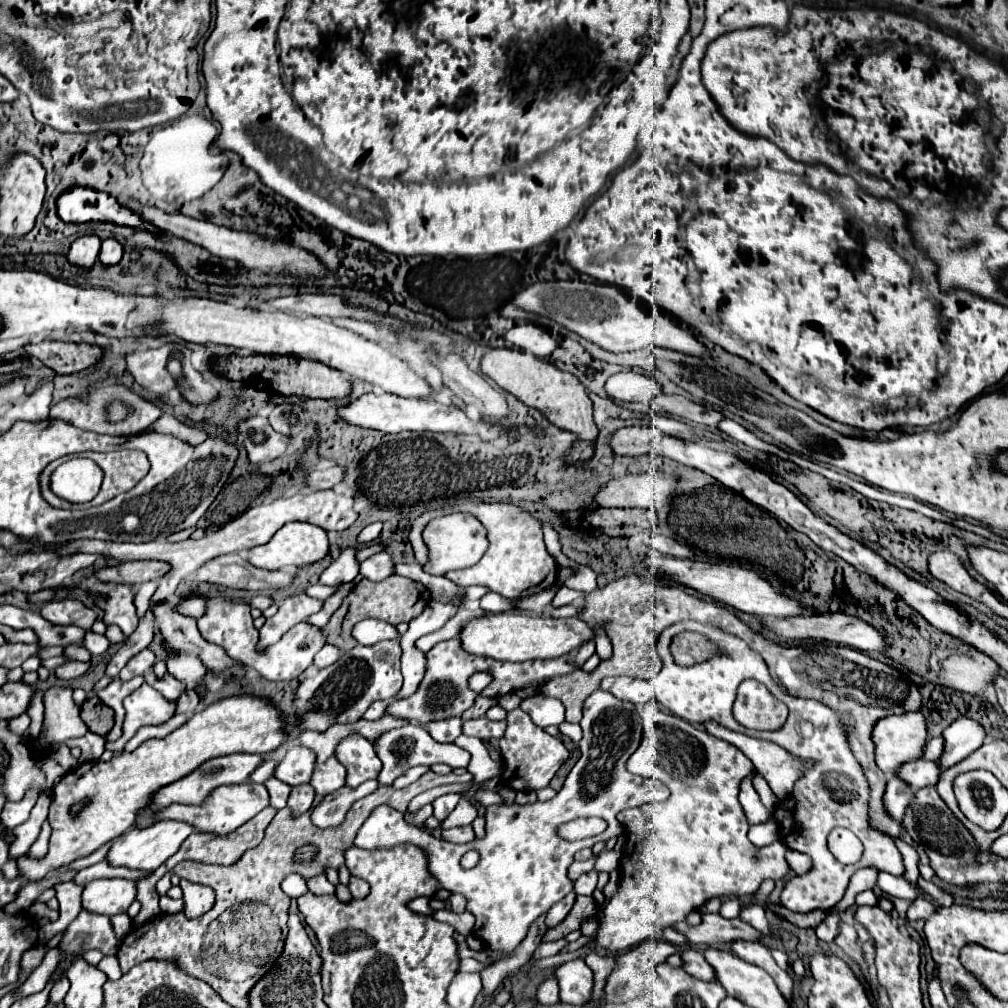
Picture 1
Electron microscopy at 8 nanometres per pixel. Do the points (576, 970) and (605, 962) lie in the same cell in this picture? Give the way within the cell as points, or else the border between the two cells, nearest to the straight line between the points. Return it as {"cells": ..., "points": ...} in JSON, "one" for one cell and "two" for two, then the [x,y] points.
{"cells":"two","points":[[584,959],[584,962],[592,969],[593,972],[594,985],[590,1001]]}

